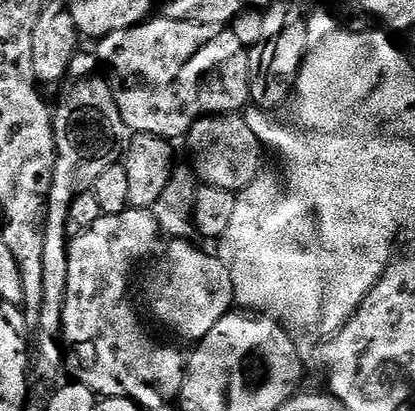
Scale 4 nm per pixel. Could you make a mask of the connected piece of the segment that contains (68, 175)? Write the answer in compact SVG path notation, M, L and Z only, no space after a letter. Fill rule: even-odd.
M76 52L69 64L67 78L58 91L59 107L53 110L55 124L55 167L53 180L47 197L47 212L43 215L43 239L45 240L45 256L41 264L45 267L45 289L41 291L41 308L37 315L39 331L33 338L33 370L40 374L45 381L51 382L60 373L64 373L63 344L63 313L65 312L65 288L69 280L69 239L67 237L67 224L69 208L77 196L91 193L93 184L101 177L101 172L113 163L120 161L125 150L125 139L129 131L127 125L121 120L121 112L117 112L117 100L113 100L113 92L107 83L107 75L99 65L98 57L94 53L83 54Z

